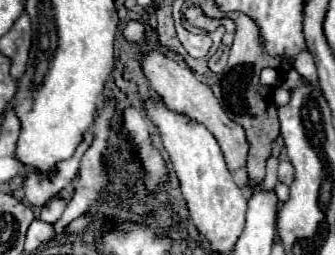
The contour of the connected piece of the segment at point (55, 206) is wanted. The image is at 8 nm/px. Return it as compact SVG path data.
M53 198L49 204L45 204L41 208L41 214L39 214L39 220L47 222L47 224L53 224L65 210L65 202L61 198Z

